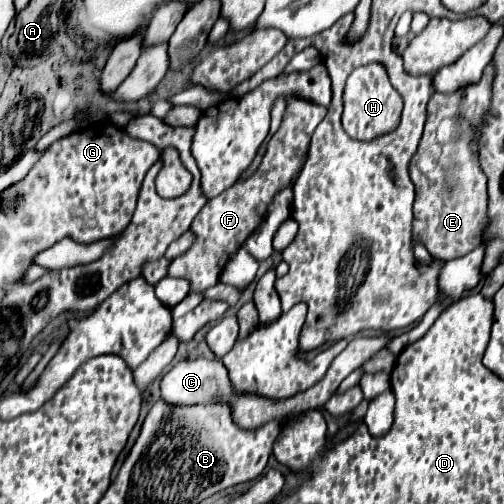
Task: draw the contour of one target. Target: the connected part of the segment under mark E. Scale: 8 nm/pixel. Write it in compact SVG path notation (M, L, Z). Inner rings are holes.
M494 62L484 68L478 82L452 94L432 94L420 148L410 164L410 178L416 186L412 244L422 242L430 256L448 262L472 252L482 242L482 230L488 224L488 188L486 174L476 160L480 132L490 112Z

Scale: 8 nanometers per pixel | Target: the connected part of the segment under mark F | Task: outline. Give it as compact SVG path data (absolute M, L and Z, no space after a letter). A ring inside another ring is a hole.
M292 96L290 100L286 100L286 112L284 112L280 130L270 136L260 166L250 178L232 184L232 188L224 190L220 196L204 204L204 208L192 220L192 226L190 226L190 232L194 234L194 242L184 254L180 254L170 262L168 266L170 276L190 280L192 284L190 292L208 290L212 284L218 284L222 268L226 266L230 256L238 252L244 240L252 234L252 228L260 224L260 220L264 218L266 206L272 202L272 196L280 188L284 188L284 184L288 184L292 176L298 176L302 168L300 160L304 160L304 152L308 152L312 132L324 120L324 116L326 116L326 108L320 104L312 104L310 100L304 100L298 96ZM198 284L206 284L206 286L200 286L198 290Z

